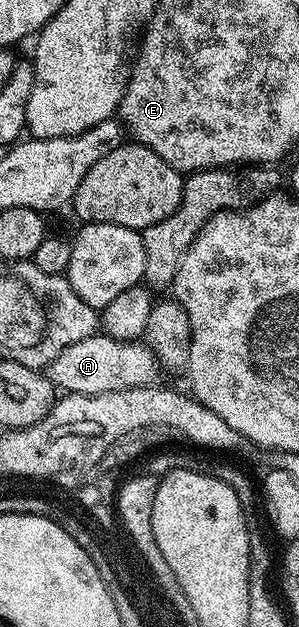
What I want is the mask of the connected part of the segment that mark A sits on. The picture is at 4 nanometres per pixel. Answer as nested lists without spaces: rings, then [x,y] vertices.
[[[97,334],[82,338],[82,342],[62,350],[62,354],[58,354],[58,358],[48,364],[46,375],[61,393],[93,396],[155,385],[159,381],[156,379],[162,375],[162,369],[155,354],[140,340],[119,340]]]

